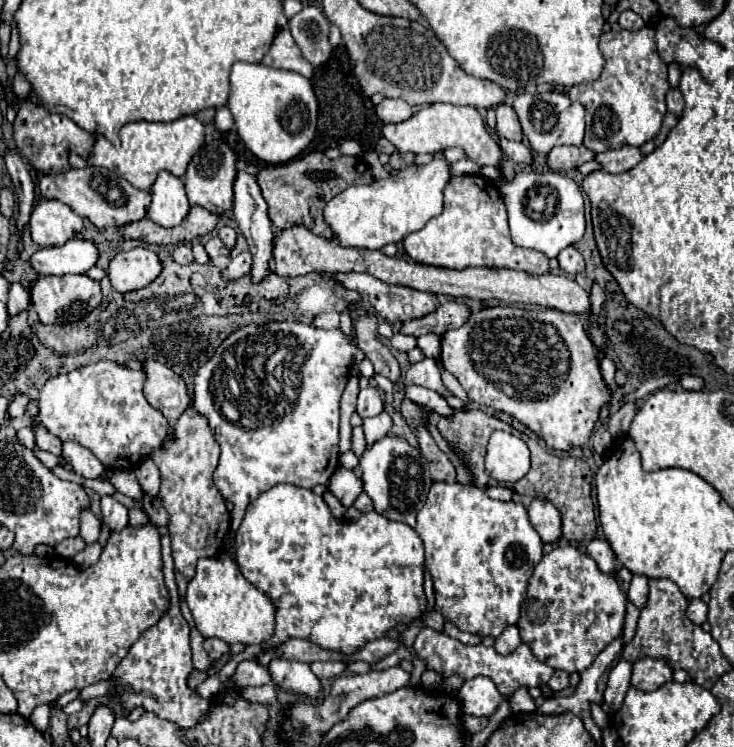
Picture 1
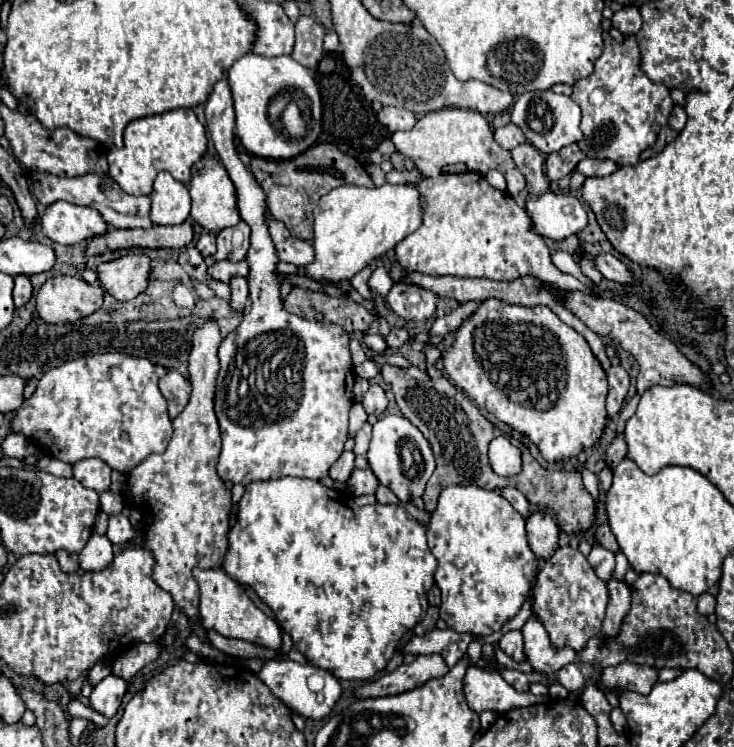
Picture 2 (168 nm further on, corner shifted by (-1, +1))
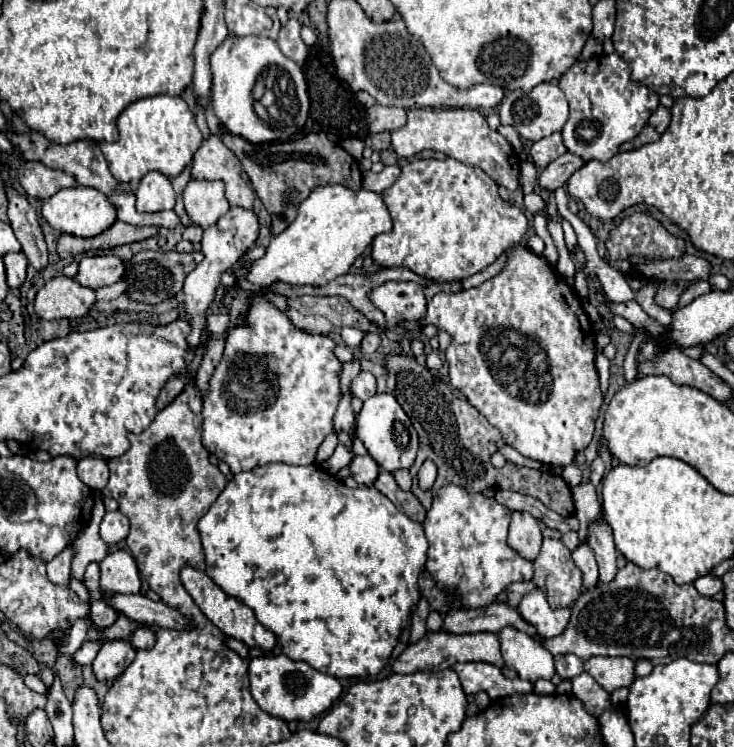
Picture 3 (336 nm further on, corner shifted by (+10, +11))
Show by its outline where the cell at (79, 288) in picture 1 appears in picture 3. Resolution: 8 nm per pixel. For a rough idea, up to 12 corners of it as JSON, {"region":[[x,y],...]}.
{"region":[[54,277],[36,293],[42,319],[84,317],[94,289]]}

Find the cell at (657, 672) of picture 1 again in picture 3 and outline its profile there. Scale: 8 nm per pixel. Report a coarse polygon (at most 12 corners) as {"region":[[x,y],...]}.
{"region":[[592,657],[584,669],[608,693],[630,687],[630,657]]}

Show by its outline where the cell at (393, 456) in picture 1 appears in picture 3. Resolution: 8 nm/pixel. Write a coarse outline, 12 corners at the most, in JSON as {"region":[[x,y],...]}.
{"region":[[390,393],[358,413],[358,437],[388,473],[410,469],[418,435]]}

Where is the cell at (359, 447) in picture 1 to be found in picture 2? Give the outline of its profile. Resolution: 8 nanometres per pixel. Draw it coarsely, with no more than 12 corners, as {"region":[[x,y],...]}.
{"region":[[371,425],[359,429],[355,455],[365,455],[371,441]]}

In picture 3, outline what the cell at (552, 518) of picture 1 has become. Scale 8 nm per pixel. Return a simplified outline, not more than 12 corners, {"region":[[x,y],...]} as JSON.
{"region":[[512,513],[508,545],[534,561],[542,545],[540,521]]}

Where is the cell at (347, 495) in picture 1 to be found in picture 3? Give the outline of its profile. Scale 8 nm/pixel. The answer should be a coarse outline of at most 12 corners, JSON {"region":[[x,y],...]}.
{"region":[[370,455],[354,457],[350,475],[360,485],[372,485],[380,467]]}

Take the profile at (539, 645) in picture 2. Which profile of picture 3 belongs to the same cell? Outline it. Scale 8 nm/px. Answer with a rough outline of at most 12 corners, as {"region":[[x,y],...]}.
{"region":[[538,589],[518,609],[536,629],[538,641],[564,633],[570,609],[552,611]]}

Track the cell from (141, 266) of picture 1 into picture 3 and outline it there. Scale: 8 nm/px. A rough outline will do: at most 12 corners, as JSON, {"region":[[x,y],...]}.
{"region":[[114,255],[82,257],[78,283],[90,289],[122,279]]}

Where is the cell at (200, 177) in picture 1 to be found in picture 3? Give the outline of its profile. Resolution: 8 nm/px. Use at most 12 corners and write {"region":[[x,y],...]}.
{"region":[[190,179],[184,205],[210,227],[228,213],[224,181]]}

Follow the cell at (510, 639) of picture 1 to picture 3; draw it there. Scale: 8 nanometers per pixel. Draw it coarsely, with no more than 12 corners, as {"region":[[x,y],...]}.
{"region":[[502,629],[506,665],[520,679],[552,679],[552,653],[528,633]]}

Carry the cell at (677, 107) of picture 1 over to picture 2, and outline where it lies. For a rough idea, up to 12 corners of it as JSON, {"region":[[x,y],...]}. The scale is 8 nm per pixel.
{"region":[[675,107],[669,127],[679,133],[687,121],[685,109]]}

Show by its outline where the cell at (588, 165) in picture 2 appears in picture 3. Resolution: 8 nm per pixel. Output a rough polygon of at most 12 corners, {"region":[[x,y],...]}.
{"region":[[564,153],[540,173],[542,189],[566,185],[586,161]]}

